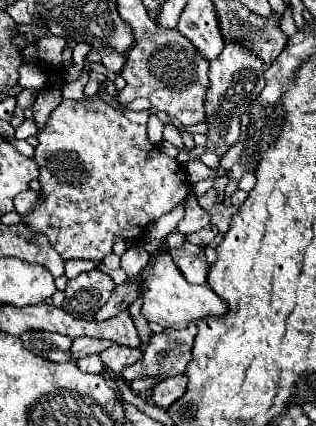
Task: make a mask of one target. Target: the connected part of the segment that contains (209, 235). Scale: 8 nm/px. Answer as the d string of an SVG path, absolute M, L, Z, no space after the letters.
M207 225L207 227L203 227L201 231L195 231L195 233L191 233L191 235L185 235L185 239L187 239L189 243L207 247L207 245L215 239L215 235L217 235L217 227L215 227L215 225Z

